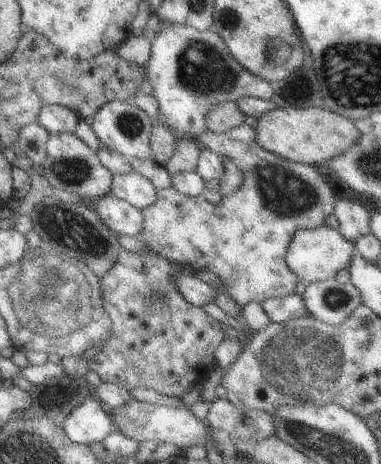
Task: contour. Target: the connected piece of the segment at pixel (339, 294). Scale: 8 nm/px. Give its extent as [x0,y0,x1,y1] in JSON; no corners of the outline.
[303,278,362,325]

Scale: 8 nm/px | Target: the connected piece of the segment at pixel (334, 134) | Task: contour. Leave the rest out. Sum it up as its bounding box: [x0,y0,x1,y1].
[254,107,361,170]

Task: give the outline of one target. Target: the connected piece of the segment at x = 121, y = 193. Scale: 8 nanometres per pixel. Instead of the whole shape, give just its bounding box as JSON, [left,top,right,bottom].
[111,173,157,210]

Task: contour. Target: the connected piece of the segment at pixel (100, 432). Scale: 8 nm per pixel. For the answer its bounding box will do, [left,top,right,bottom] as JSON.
[60,398,114,446]

